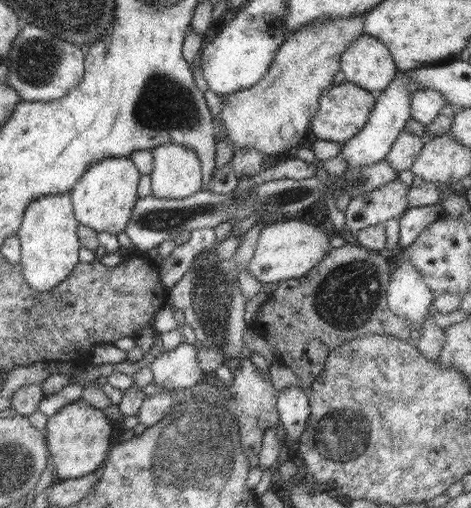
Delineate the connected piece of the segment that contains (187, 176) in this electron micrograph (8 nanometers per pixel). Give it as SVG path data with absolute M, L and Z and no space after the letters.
M167 143L152 150L153 196L183 199L202 190L203 174L197 154L182 145Z

